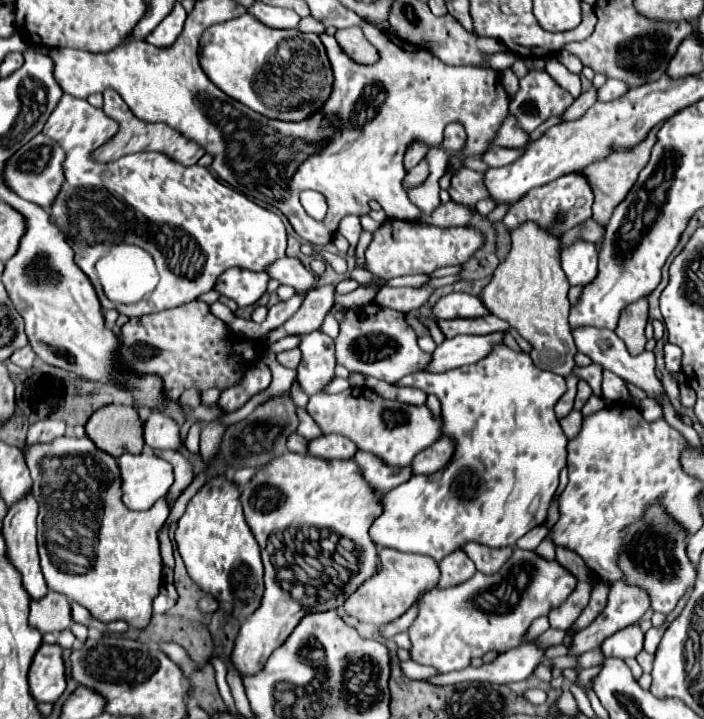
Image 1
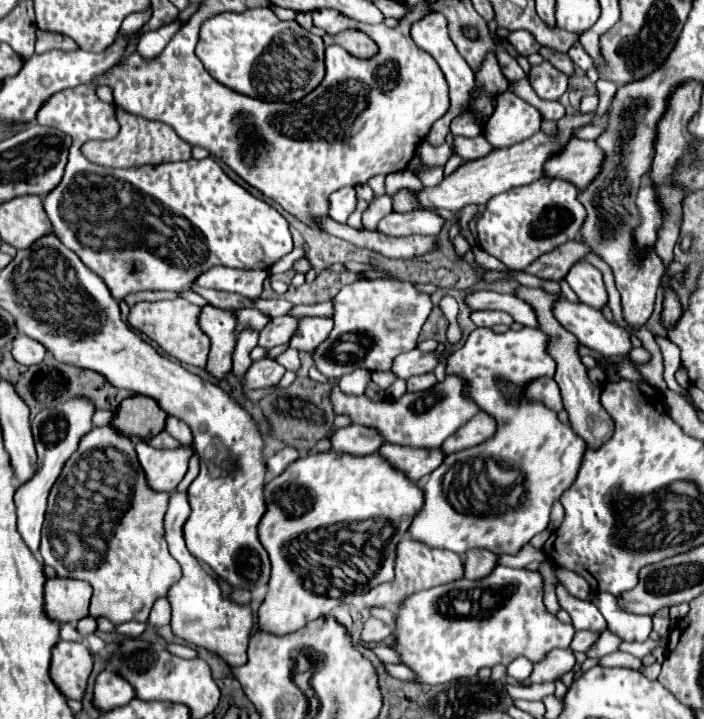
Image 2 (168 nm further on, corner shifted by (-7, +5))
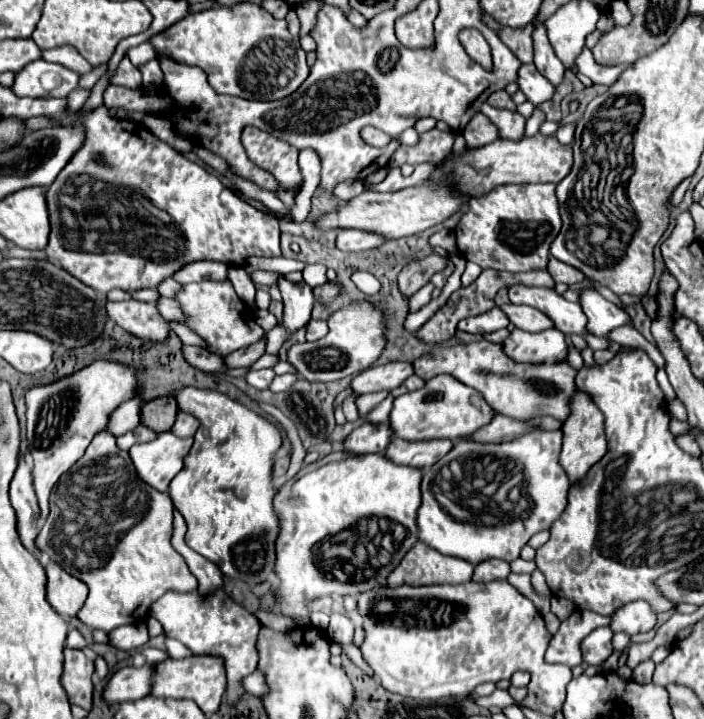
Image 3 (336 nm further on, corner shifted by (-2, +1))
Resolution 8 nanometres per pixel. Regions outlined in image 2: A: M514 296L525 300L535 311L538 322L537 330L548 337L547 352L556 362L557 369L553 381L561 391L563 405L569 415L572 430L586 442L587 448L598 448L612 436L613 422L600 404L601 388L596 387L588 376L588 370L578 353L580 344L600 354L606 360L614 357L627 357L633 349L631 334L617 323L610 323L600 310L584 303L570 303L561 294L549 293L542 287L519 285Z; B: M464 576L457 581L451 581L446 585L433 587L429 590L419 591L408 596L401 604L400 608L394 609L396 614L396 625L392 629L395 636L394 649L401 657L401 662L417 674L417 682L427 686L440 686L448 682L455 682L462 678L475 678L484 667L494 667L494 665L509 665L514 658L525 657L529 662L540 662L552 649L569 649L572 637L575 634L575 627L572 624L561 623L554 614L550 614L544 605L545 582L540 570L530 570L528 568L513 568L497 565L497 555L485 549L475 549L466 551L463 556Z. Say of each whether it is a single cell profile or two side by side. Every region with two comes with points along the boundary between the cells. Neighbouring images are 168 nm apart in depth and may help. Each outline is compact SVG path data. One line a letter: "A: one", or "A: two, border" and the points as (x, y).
A: two, border (562, 297), (553, 305), (553, 316), (581, 343)
B: two, border (497, 565), (485, 576), (478, 579), (463, 576)

